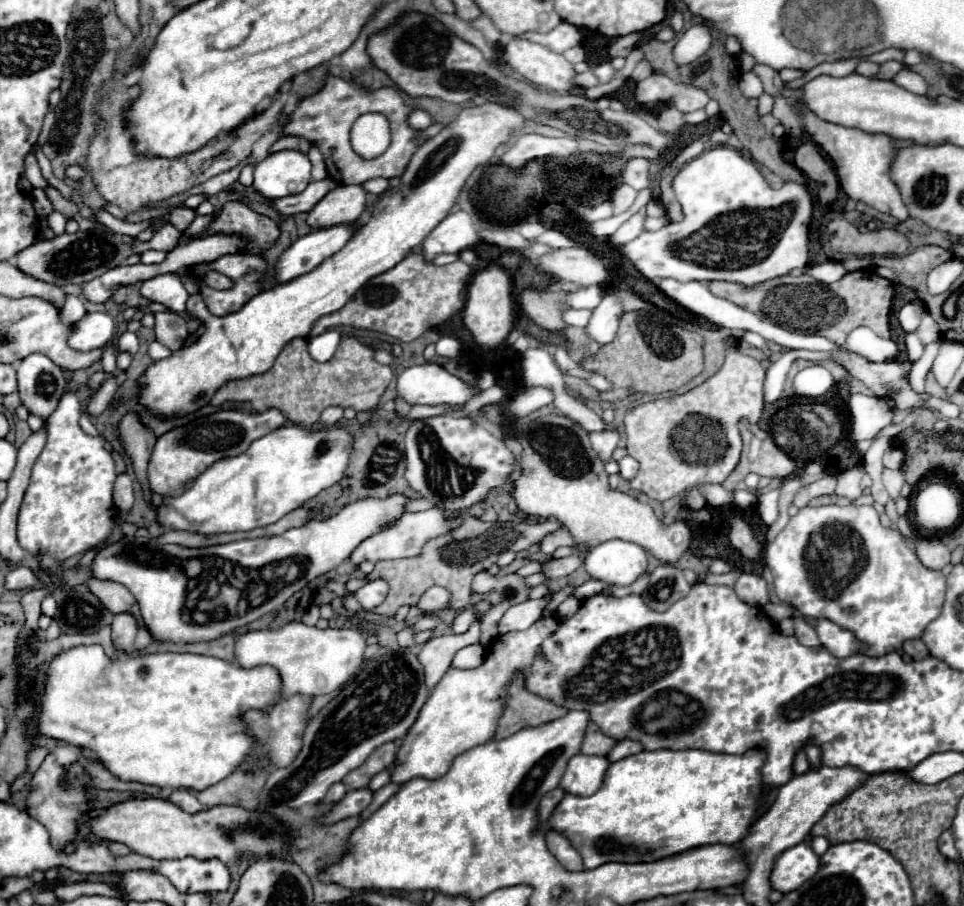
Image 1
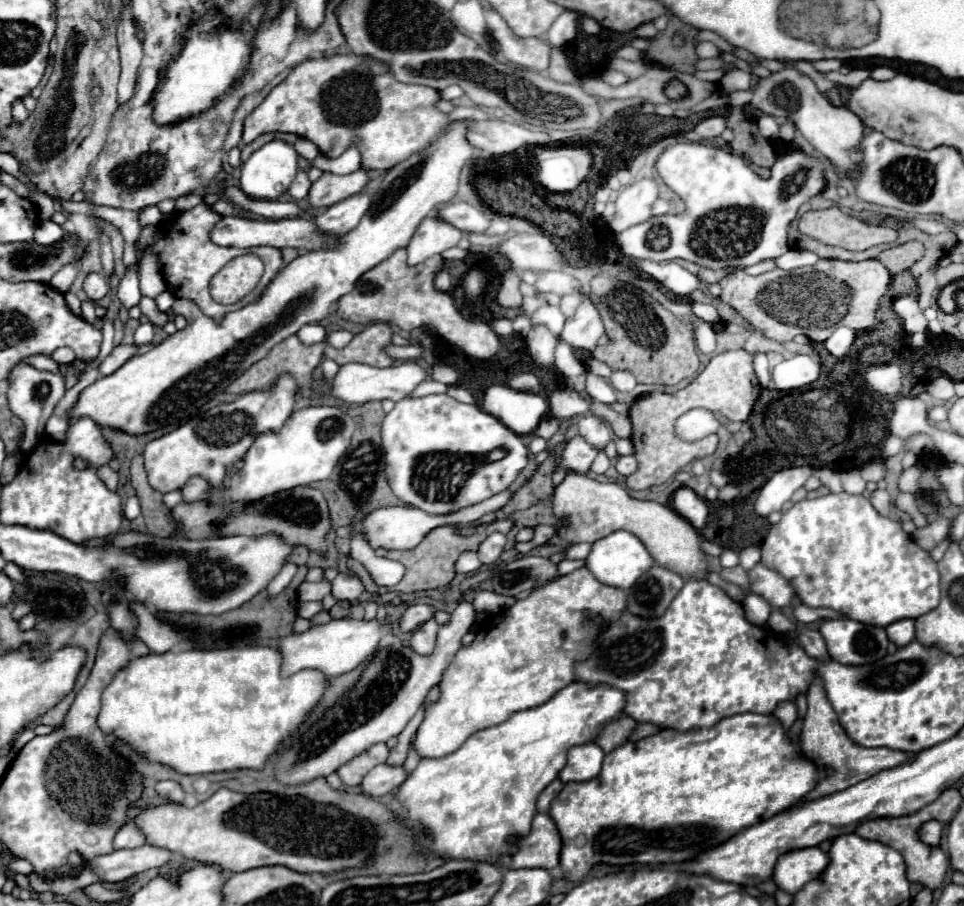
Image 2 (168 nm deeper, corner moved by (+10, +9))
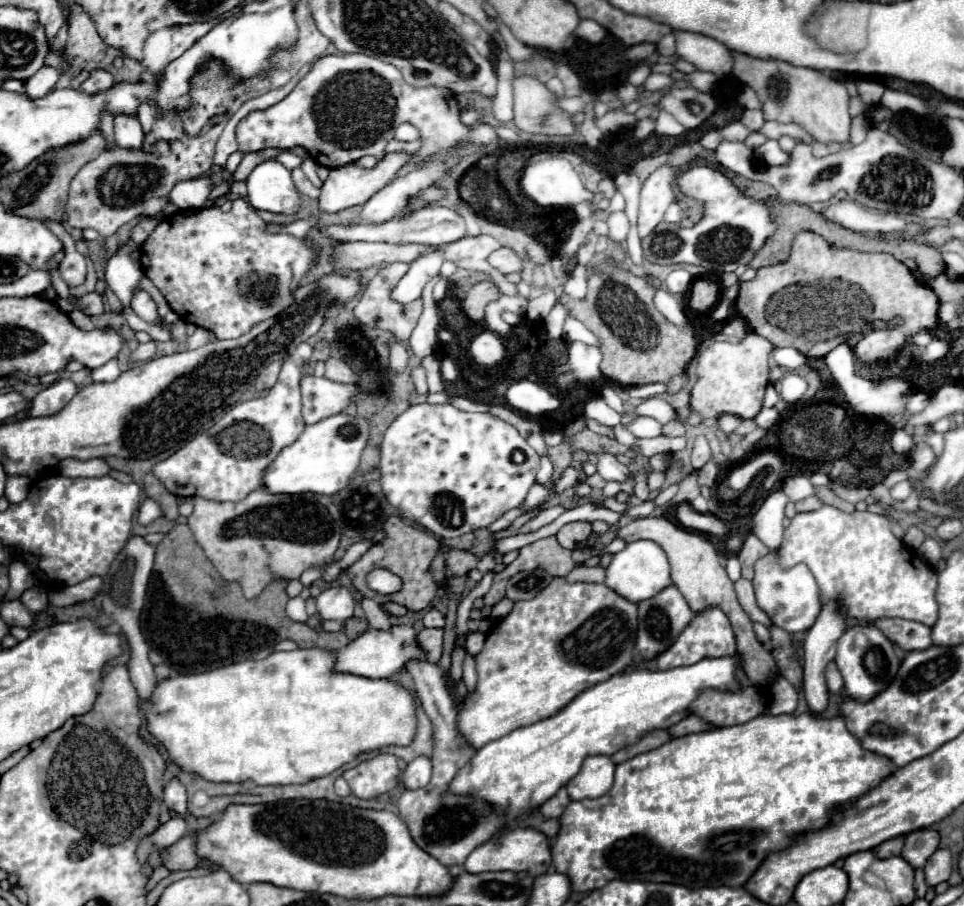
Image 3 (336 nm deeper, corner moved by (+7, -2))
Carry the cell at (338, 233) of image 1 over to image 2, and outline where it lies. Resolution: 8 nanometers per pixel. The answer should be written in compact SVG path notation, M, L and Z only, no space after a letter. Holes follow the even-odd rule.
M366 194L350 196L338 202L336 206L326 208L322 214L318 214L314 218L314 226L318 232L324 232L328 236L342 236L358 226L368 206L370 206L370 198Z

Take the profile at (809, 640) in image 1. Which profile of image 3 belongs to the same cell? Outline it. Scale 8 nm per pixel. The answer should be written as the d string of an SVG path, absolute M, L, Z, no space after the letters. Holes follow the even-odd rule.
M829 663L825 677L827 677L827 689L829 689L829 693L837 693L839 695L843 691L843 677L841 677L841 673L839 673L839 669L837 669L835 663Z

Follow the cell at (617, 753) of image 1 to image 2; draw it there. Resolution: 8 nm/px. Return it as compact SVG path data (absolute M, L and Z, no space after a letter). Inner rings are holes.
M638 724L636 728L634 728L634 732L632 732L632 736L630 736L630 740L632 742L636 742L636 740L642 740L642 738L646 738L646 736L652 736L652 734L656 734L660 728L658 726L654 726L654 724Z

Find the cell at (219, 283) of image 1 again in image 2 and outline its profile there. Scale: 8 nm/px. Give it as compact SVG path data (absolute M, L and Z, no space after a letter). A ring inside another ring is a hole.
M244 254L230 260L210 282L210 292L214 300L222 304L232 304L244 298L262 276L262 262L254 254Z

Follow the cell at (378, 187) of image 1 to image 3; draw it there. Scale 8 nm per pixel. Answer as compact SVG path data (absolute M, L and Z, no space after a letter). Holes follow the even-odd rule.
M281 151L277 157L273 157L275 161L279 161L281 165L285 165L287 169L293 169L293 167L299 167L301 165L301 157L297 157L295 153L291 153L291 151Z

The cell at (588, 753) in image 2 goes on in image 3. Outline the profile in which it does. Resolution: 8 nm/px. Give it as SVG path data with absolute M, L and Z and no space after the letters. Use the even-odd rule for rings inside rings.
M607 755L587 757L581 765L581 771L567 783L571 799L589 799L601 797L613 785L615 765Z

